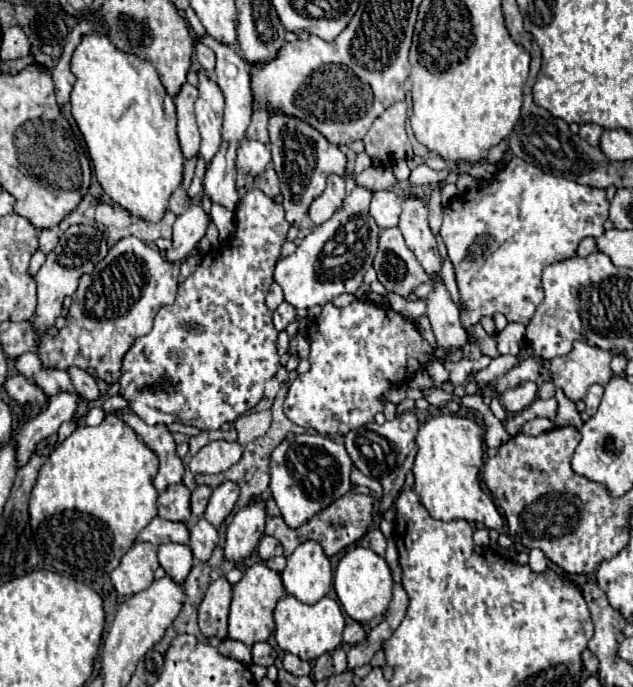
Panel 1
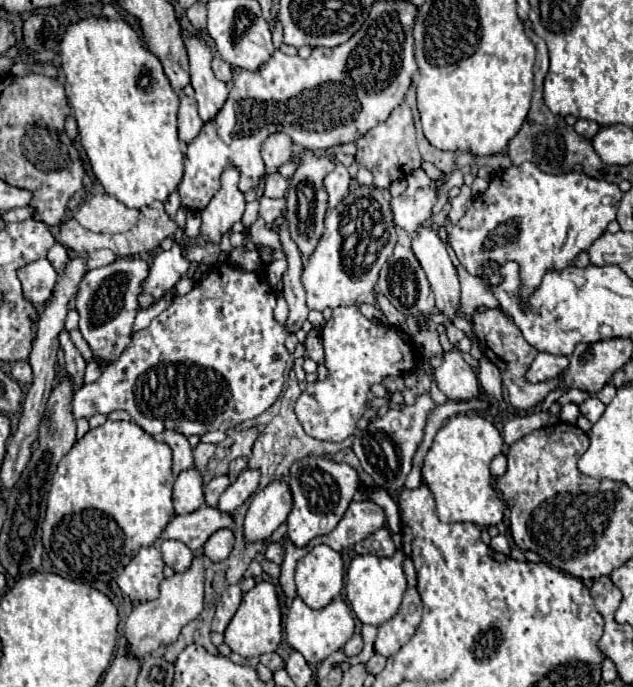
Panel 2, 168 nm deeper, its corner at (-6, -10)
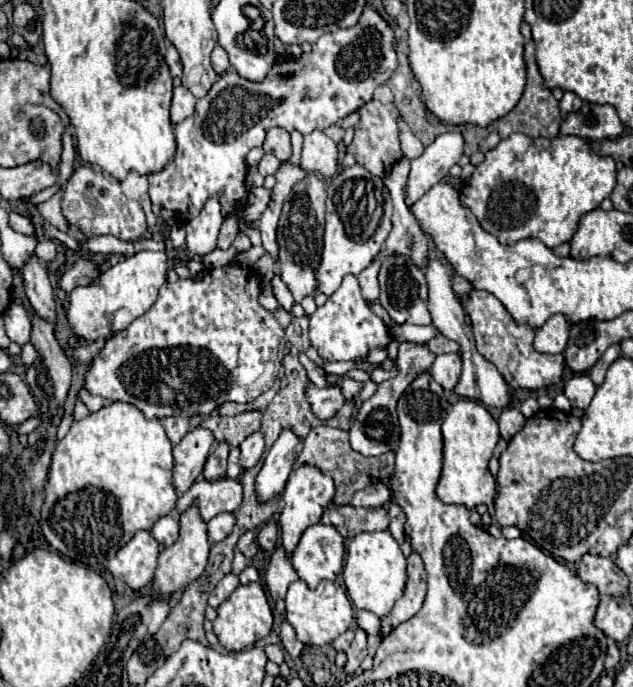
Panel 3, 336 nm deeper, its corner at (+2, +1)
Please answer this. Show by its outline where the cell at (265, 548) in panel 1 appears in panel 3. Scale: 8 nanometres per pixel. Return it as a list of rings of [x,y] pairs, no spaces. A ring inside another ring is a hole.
[[[268,522],[258,532],[258,546],[266,552],[272,552],[278,546],[278,524]]]

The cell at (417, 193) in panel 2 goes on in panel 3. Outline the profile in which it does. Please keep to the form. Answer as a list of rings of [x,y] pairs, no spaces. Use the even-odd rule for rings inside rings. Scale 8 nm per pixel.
[[[446,132],[436,136],[436,140],[424,148],[422,156],[412,160],[412,170],[404,190],[406,204],[414,204],[418,198],[424,196],[428,188],[448,176],[448,170],[460,160],[462,150],[462,132]]]

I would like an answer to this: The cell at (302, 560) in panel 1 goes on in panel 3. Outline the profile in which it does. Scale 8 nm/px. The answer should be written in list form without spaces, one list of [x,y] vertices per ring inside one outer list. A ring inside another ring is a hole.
[[[332,524],[306,528],[292,554],[292,566],[308,588],[316,588],[322,580],[336,580],[344,566],[344,538]]]

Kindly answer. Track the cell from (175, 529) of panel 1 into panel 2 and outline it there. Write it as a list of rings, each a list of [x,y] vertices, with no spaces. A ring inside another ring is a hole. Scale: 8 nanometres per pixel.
[[[202,505],[194,513],[176,515],[166,525],[160,539],[176,539],[176,541],[186,543],[192,551],[200,551],[212,533],[216,533],[218,529],[230,527],[230,525],[232,525],[230,515],[224,515],[214,507]]]

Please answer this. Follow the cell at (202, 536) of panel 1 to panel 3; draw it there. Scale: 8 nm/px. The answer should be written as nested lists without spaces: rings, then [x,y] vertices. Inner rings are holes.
[[[222,512],[220,516],[214,516],[210,522],[208,522],[208,536],[212,542],[220,542],[224,540],[232,528],[236,524],[236,518],[232,512]]]

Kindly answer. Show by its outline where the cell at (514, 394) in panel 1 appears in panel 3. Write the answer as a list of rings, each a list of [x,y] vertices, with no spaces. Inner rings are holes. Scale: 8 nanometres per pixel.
[[[472,290],[468,298],[460,298],[460,304],[470,318],[470,326],[476,338],[478,352],[490,360],[498,372],[504,376],[504,380],[512,388],[524,388],[524,390],[544,390],[550,386],[556,386],[562,380],[564,370],[564,356],[548,356],[542,352],[536,352],[532,348],[532,340],[536,336],[536,328],[528,324],[516,324],[508,310],[496,300],[492,294],[482,290]]]

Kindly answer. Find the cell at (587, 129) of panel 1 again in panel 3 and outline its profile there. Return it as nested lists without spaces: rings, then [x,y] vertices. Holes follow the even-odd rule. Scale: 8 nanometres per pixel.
[[[564,92],[562,100],[560,100],[560,110],[562,110],[562,114],[576,112],[580,106],[582,106],[582,100],[580,100],[574,92]]]

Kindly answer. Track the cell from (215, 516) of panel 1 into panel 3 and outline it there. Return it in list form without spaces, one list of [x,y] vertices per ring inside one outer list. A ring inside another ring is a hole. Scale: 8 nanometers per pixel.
[[[252,432],[252,434],[240,444],[240,450],[242,450],[242,454],[240,454],[240,464],[242,464],[244,468],[252,468],[252,466],[260,460],[260,456],[262,456],[262,452],[264,452],[264,434],[262,434],[262,432]]]

